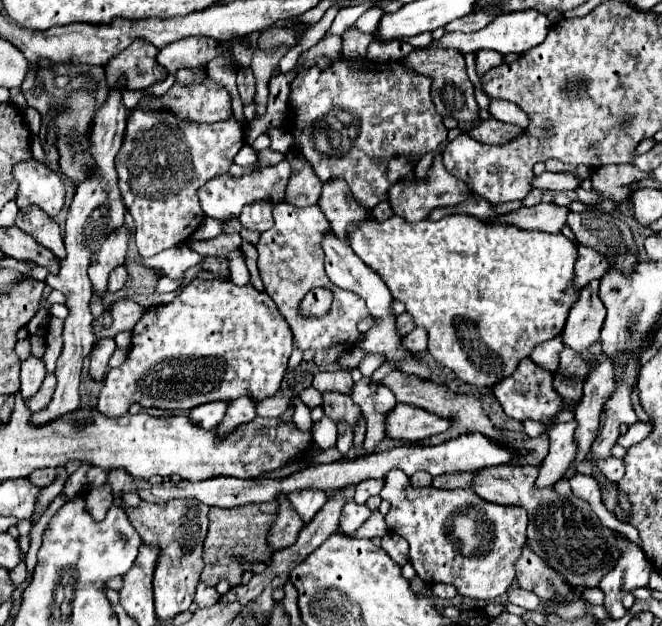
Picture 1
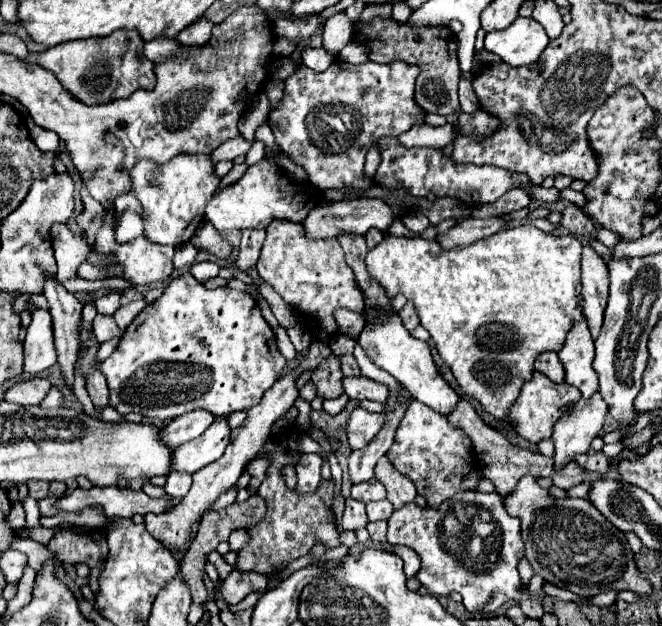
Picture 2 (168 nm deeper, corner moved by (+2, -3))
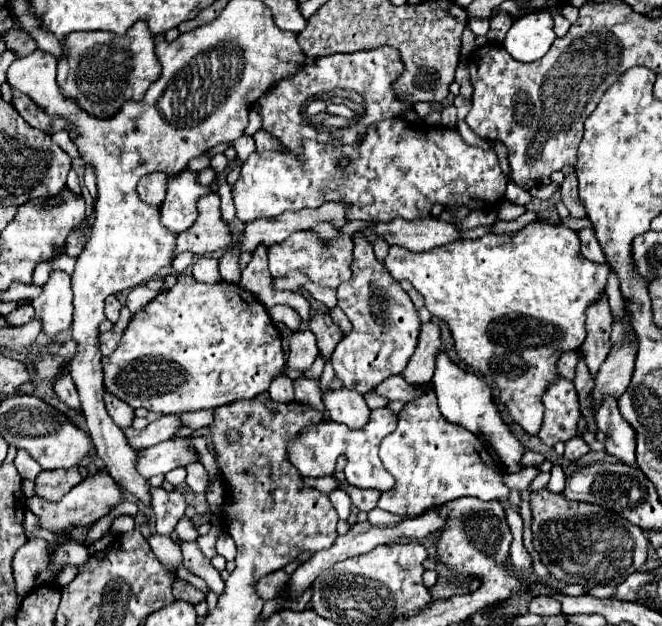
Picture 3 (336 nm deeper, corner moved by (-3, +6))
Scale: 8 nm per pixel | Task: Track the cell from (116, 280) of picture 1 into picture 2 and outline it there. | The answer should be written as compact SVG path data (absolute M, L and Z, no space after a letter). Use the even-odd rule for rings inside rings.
M108 292L106 296L98 298L96 300L96 308L98 308L98 314L106 314L106 316L112 316L120 306L120 294L118 292Z

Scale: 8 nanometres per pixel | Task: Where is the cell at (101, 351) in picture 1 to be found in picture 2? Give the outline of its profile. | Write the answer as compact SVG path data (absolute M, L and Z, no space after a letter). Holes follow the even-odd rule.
M96 368L96 372L92 372L92 376L88 376L86 390L96 408L102 408L108 404L108 386L106 386L106 380L104 380L104 374L100 372L100 368Z

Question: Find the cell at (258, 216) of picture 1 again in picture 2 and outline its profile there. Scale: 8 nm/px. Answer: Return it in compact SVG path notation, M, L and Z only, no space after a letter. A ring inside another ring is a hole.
M250 228L242 232L242 242L240 242L240 254L236 260L236 266L246 272L250 266L256 264L262 242L266 238L266 230L264 228Z

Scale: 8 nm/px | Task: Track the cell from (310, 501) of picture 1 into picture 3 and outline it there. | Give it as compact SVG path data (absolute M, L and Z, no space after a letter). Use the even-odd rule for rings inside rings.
M387 407L373 409L367 427L361 427L361 429L349 429L333 421L321 421L313 427L305 427L305 431L299 431L299 435L289 441L287 459L303 477L323 477L323 475L333 475L335 461L341 455L345 455L347 464L344 473L349 485L387 491L393 487L393 475L389 475L389 471L383 467L377 453L379 453L379 443L383 441L383 437L387 437L395 427L397 427L397 415L391 413Z

